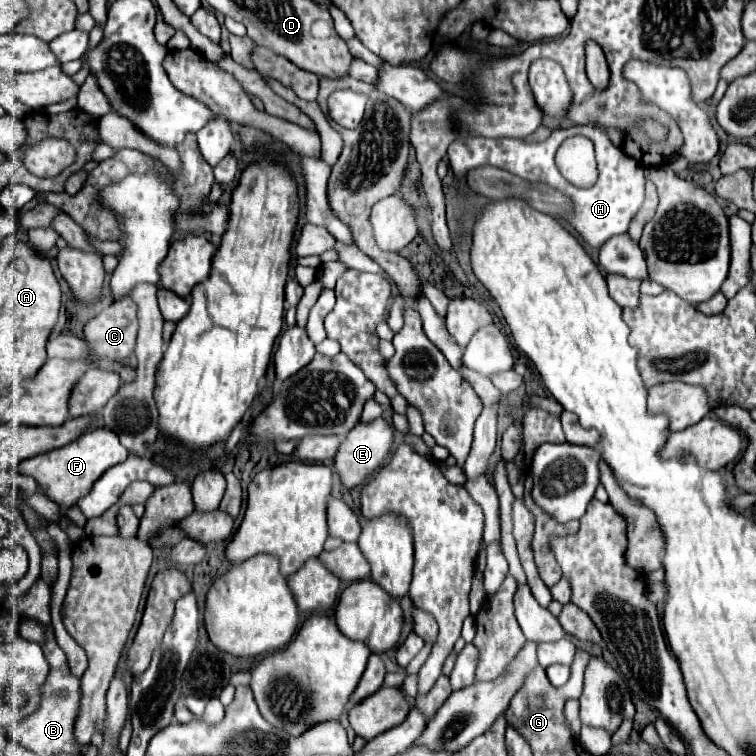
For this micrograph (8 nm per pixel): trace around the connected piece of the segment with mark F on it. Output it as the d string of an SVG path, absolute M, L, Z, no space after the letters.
M96 428L96 430L88 430L82 436L78 436L74 442L66 444L64 448L28 458L24 462L18 464L18 470L22 474L32 476L38 486L42 488L42 492L54 500L58 506L62 508L70 508L76 504L78 498L86 496L86 492L92 488L92 484L112 466L122 464L128 458L128 450L120 444L118 436L108 430L108 428Z

